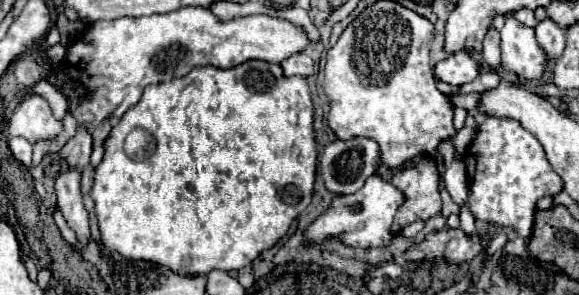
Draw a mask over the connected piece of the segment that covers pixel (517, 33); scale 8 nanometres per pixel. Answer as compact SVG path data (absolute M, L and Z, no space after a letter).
M505 16L501 30L501 66L519 78L533 80L543 74L547 62L535 40L535 30L523 26L513 16Z

